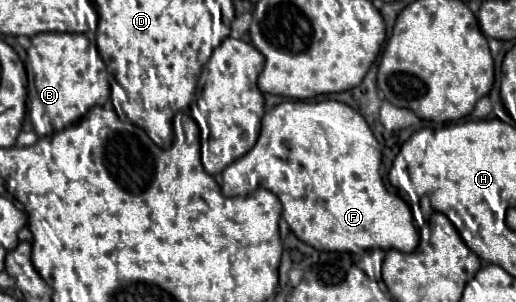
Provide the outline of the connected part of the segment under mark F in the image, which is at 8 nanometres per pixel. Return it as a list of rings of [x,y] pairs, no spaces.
[[[336,100],[324,102],[282,102],[262,118],[262,132],[254,148],[224,168],[222,192],[226,196],[246,196],[256,188],[274,192],[282,206],[282,218],[292,232],[306,244],[330,252],[364,252],[364,250],[400,250],[414,252],[420,234],[414,226],[410,206],[396,194],[388,192],[380,176],[380,148],[366,120],[350,106]]]

